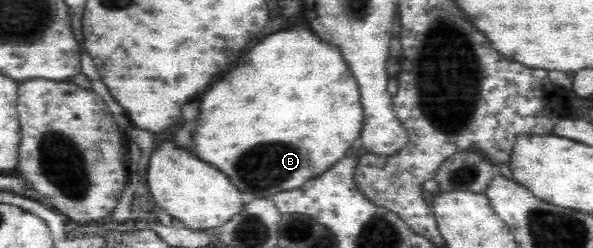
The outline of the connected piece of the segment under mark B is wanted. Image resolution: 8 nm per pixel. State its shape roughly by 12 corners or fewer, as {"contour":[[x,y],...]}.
{"contour":[[304,21],[202,97],[194,154],[272,198],[361,135],[358,82]]}

